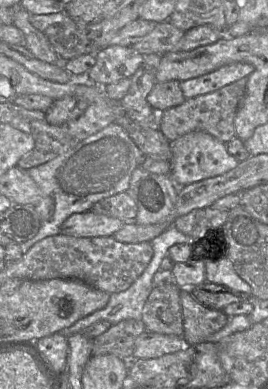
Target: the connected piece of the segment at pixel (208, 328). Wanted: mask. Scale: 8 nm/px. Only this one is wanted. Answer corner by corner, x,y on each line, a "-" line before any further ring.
181,288
180,301
183,313
183,339
186,345
198,345
224,328
229,317
222,310
210,309
199,303
190,288

